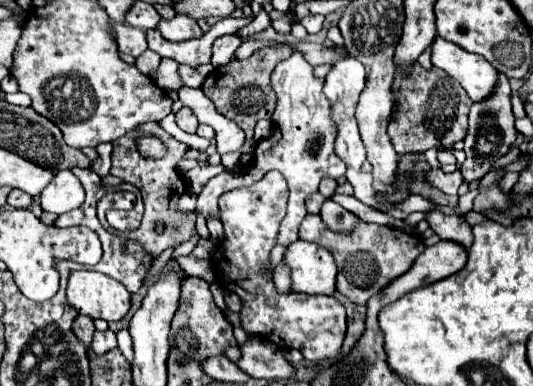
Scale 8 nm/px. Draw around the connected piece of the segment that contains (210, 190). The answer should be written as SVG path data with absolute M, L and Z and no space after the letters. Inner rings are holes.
M293 53L289 59L281 61L275 67L275 71L271 75L271 83L277 93L277 109L273 113L273 123L275 123L273 133L267 139L259 141L257 149L253 153L253 163L249 163L245 167L245 171L239 171L239 173L223 171L221 175L209 179L197 197L197 209L205 217L209 217L209 215L219 217L217 199L223 193L233 191L237 187L249 187L255 181L263 179L267 171L277 169L289 185L287 215L281 221L279 239L277 239L279 245L287 247L289 243L299 239L299 225L307 215L305 197L311 195L313 191L317 191L321 177L331 175L333 179L337 179L337 177L345 175L347 167L335 153L337 125L331 117L331 103L323 93L323 79L317 79L313 75L313 67L309 63L305 63L305 59L301 59L301 55Z

